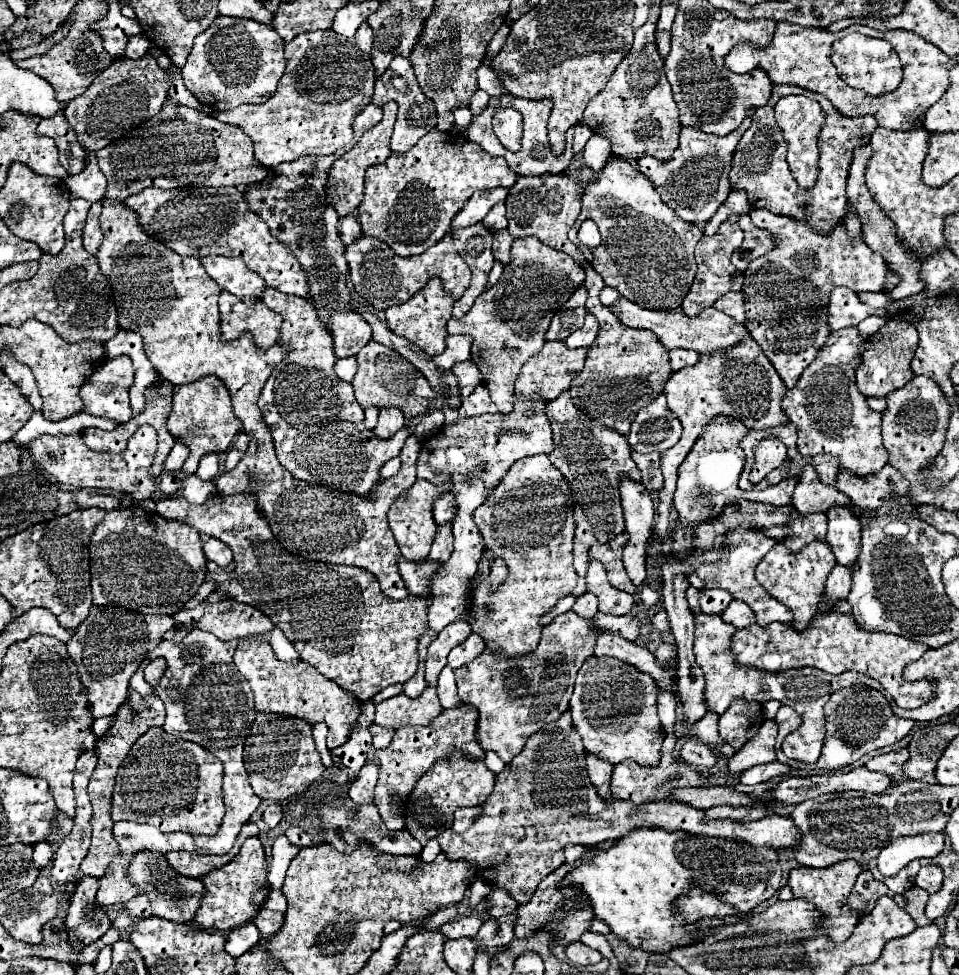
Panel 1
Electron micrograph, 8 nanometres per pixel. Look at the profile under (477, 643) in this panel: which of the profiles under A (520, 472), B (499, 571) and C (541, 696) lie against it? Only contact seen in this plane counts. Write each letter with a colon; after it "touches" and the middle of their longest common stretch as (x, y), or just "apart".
A: touches (481, 636)
B: apart
C: touches (471, 660)

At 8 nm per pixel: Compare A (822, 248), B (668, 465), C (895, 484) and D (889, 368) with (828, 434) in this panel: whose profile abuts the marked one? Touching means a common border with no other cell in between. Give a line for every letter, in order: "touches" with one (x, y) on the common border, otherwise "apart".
A: touches (812, 361)
B: touches (783, 408)
C: touches (861, 477)
D: touches (855, 370)

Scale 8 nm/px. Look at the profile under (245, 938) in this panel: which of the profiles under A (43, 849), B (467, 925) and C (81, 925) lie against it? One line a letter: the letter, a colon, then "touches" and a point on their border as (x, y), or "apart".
A: apart
B: apart
C: apart

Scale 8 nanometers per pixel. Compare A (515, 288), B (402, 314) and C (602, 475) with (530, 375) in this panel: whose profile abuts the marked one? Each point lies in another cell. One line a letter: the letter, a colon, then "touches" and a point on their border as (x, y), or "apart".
A: touches (525, 363)
B: apart
C: touches (556, 396)

